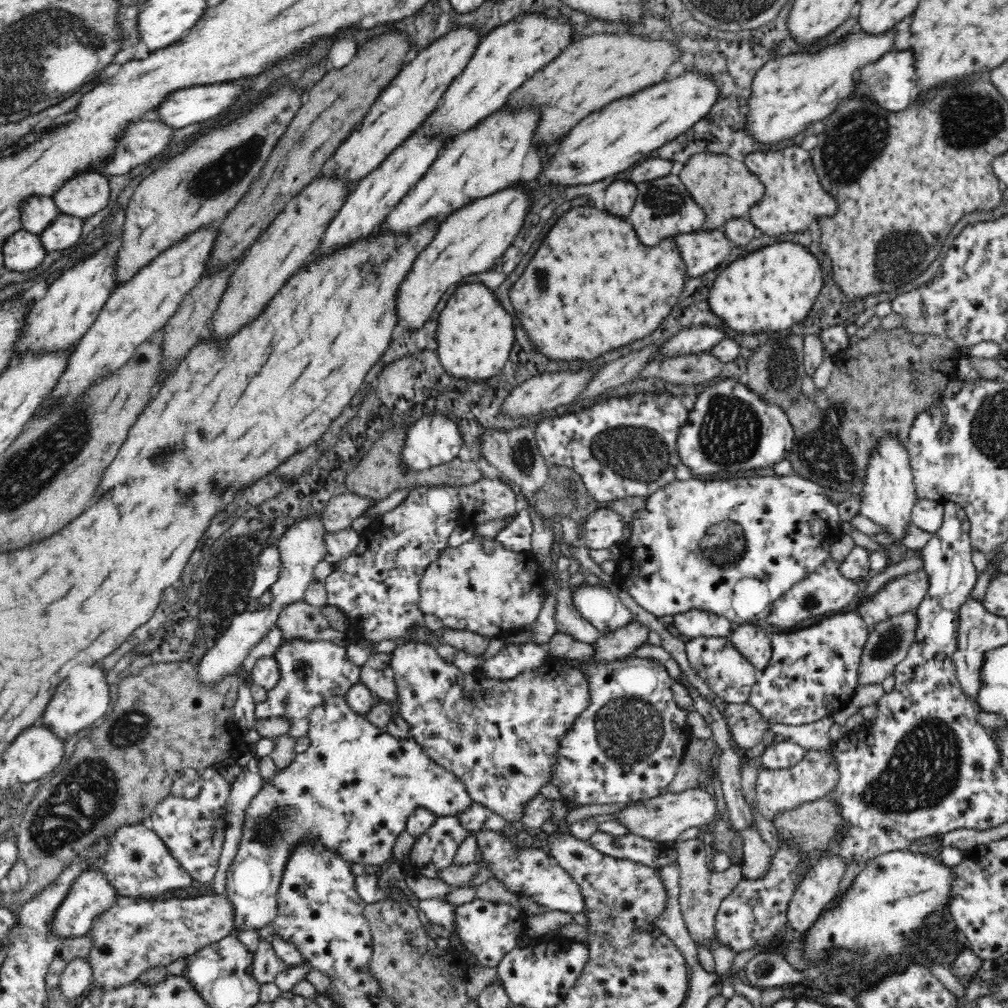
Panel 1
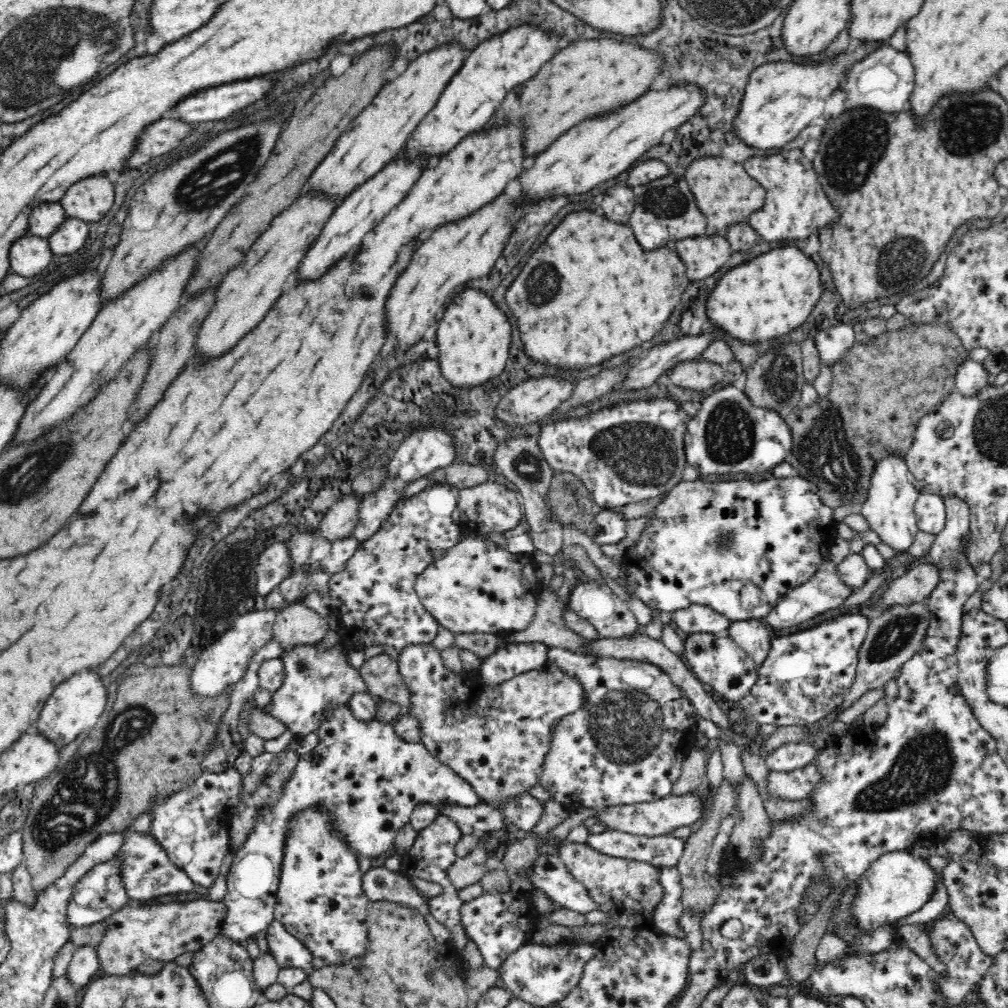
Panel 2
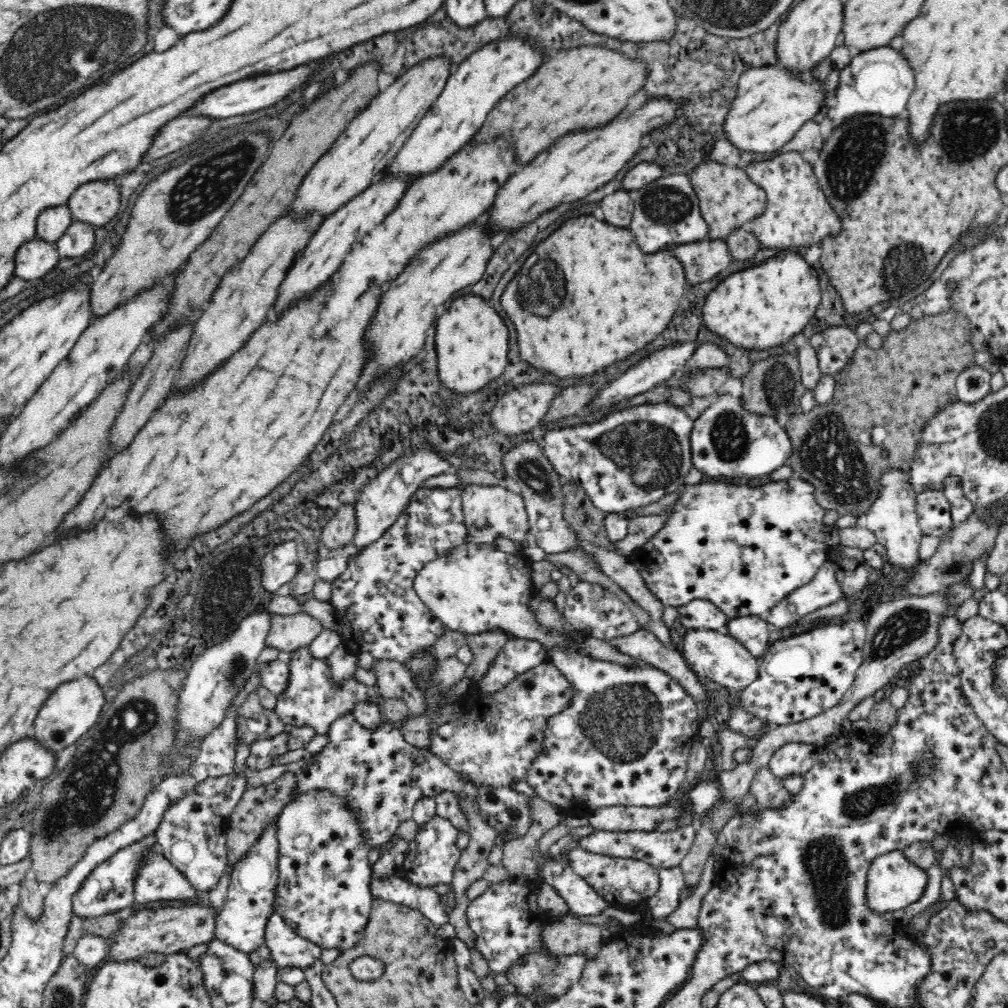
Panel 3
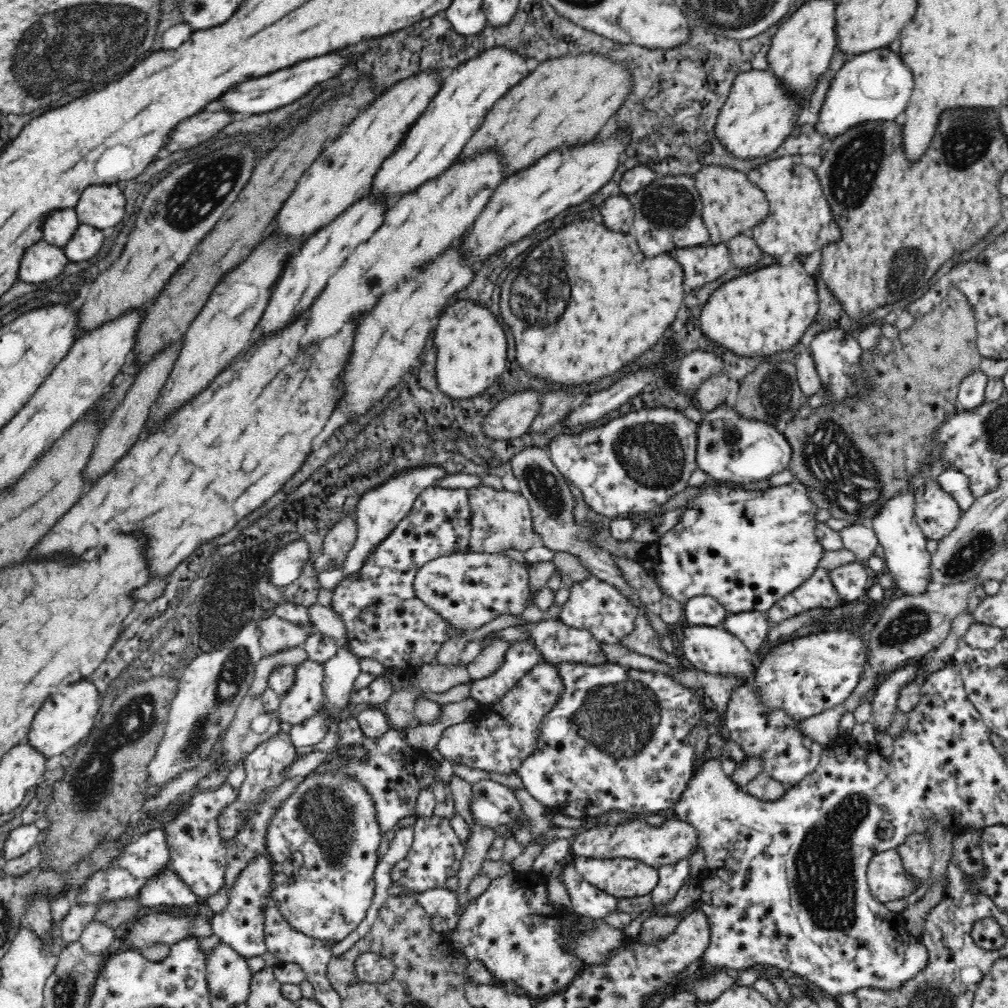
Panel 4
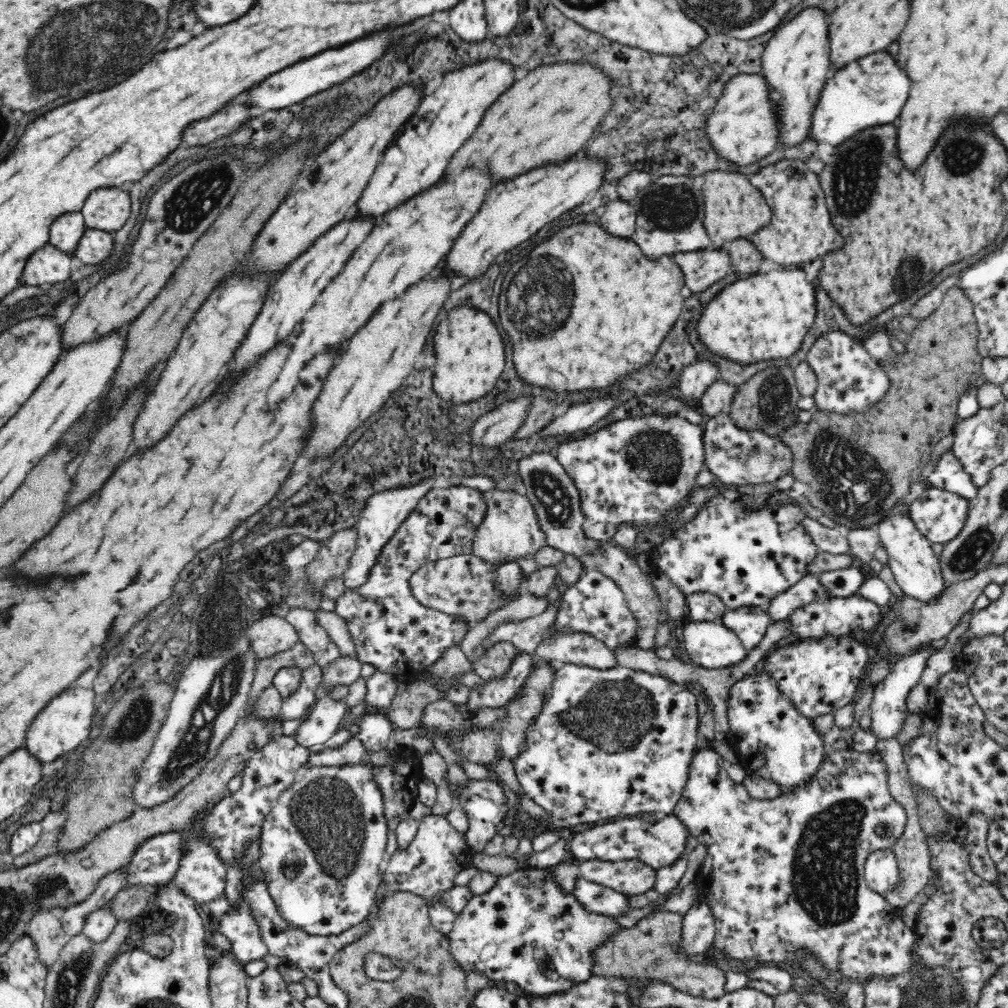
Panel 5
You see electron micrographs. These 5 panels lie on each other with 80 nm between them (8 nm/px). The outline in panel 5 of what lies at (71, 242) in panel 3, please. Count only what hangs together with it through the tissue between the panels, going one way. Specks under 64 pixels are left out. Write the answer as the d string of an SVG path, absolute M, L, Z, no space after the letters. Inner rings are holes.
M85 227L76 250L72 250L70 256L77 258L84 265L96 265L108 259L112 250L114 250L114 238L110 237L108 231Z

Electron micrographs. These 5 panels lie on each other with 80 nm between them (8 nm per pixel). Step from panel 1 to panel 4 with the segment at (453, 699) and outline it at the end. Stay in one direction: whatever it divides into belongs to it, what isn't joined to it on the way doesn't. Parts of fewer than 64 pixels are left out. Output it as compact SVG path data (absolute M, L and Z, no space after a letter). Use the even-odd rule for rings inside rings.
M543 661L524 674L516 687L510 688L494 703L478 703L476 711L464 722L444 728L436 749L443 760L452 764L486 773L518 774L518 768L537 747L544 716L558 704L562 692L557 666L553 662Z

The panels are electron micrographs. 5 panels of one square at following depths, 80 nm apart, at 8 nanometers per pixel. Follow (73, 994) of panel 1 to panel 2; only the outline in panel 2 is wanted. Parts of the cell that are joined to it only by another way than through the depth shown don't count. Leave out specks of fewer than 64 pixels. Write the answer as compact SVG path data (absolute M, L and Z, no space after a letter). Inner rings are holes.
M80 947L73 952L73 956L66 970L66 979L80 995L86 986L98 975L98 957L96 948Z

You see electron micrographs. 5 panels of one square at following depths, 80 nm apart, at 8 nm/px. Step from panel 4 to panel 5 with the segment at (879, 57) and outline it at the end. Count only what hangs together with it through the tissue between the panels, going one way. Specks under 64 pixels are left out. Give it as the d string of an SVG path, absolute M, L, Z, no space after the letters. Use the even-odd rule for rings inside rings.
M886 49L876 50L868 56L848 62L846 66L833 70L828 77L811 116L809 134L816 143L826 142L836 147L852 135L868 129L868 126L894 122L908 100L908 84L908 74L896 64L896 60Z

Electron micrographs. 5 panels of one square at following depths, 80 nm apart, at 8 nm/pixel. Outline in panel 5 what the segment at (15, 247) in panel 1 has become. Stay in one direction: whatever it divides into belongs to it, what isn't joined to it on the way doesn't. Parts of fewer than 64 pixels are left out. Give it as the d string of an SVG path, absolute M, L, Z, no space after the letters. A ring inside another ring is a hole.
M49 242L32 252L24 266L22 282L30 286L66 282L72 272L72 256Z

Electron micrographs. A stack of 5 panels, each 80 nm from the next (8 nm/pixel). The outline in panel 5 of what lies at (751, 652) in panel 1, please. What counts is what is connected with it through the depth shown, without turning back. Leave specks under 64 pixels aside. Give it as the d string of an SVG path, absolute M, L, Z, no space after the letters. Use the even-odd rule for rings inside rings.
M760 607L727 610L720 623L738 636L748 652L760 644L772 625L770 616Z

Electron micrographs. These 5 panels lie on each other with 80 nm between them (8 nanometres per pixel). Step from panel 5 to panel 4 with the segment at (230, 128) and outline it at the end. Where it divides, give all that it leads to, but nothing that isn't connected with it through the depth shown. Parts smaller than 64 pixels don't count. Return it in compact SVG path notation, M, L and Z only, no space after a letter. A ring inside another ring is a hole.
M224 110L196 113L182 120L182 124L176 126L176 130L172 130L163 148L166 148L166 151L176 152L176 150L195 147L200 142L208 140L210 136L214 136L218 130L222 130L228 122L232 122L232 114Z

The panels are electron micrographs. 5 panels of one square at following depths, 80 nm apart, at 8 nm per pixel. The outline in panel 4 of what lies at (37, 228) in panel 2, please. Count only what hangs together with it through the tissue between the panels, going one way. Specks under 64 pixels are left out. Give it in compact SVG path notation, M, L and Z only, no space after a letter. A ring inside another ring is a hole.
M74 209L54 210L46 214L42 222L42 238L54 246L62 247L68 238L72 238L76 226L80 224Z

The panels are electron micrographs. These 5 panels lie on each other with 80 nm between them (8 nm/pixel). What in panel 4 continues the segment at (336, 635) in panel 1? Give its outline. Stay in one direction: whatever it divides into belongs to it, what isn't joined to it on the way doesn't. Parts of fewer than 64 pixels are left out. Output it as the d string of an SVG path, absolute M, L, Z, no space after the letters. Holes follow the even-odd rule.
M276 615L260 621L260 645L265 655L274 655L292 648L303 647L306 640L316 634L316 626L294 623L293 620L279 618Z

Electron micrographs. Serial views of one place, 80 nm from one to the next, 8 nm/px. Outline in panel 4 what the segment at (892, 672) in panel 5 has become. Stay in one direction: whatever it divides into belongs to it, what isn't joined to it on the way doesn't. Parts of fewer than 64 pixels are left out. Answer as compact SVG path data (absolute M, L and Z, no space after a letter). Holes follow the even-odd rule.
M904 664L894 674L890 674L885 682L876 688L876 698L872 700L875 719L873 724L877 730L883 731L892 722L892 712L896 712L896 699L903 687L915 678L916 666Z

